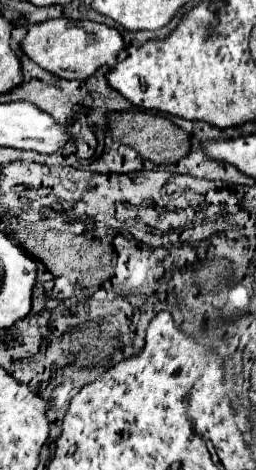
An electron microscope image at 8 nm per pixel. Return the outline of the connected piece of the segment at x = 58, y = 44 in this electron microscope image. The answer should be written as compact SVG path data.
M49 19L43 23L33 23L21 41L21 51L37 63L41 69L61 77L61 79L87 79L97 67L105 65L109 59L123 49L123 39L117 29L93 21L73 21L73 19Z

